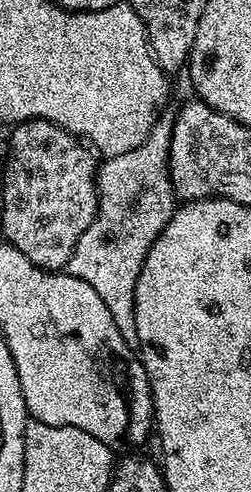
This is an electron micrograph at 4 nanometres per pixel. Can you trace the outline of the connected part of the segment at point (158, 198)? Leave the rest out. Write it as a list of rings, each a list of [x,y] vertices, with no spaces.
[[[163,108],[148,135],[132,151],[107,157],[96,174],[98,182],[98,216],[80,235],[68,272],[79,277],[112,311],[120,335],[131,347],[137,346],[134,292],[150,244],[170,221],[176,208],[174,184],[170,181],[170,144],[174,131],[175,110]]]

